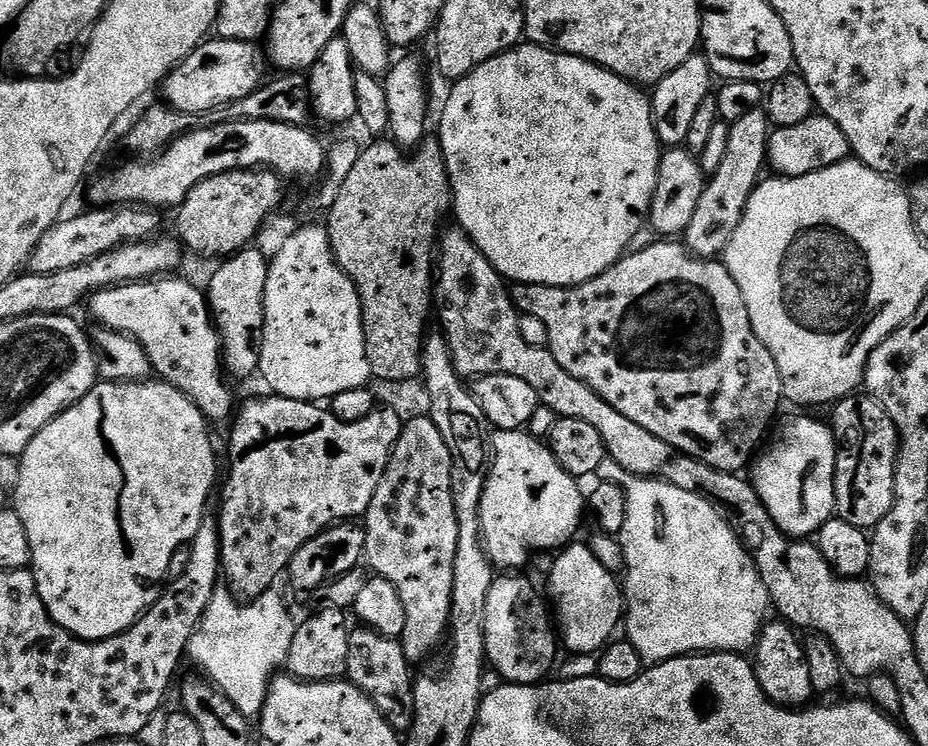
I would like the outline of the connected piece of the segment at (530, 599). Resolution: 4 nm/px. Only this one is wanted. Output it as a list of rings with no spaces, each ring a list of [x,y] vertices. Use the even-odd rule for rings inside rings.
[[[500,574],[493,579],[490,595],[486,597],[484,654],[491,671],[493,668],[501,681],[539,684],[547,677],[544,675],[551,670],[552,663],[553,668],[557,663],[558,632],[542,592],[541,596],[524,574]]]

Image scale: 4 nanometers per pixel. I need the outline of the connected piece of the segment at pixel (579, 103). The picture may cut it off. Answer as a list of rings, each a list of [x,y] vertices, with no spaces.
[[[527,42],[510,49],[509,52],[503,52],[501,56],[495,56],[486,62],[482,62],[470,74],[466,74],[462,79],[455,81],[455,83],[451,85],[451,88],[452,93],[449,94],[448,101],[444,104],[444,113],[440,116],[440,133],[438,133],[438,139],[444,151],[444,164],[448,168],[448,180],[452,184],[454,217],[456,216],[455,223],[464,229],[466,235],[476,243],[478,250],[492,263],[496,271],[504,277],[505,281],[515,282],[517,284],[545,284],[546,286],[558,286],[559,288],[573,288],[576,284],[590,282],[594,278],[598,278],[598,274],[602,274],[607,268],[619,262],[620,257],[625,255],[625,253],[633,247],[632,239],[634,239],[643,228],[646,228],[648,211],[652,208],[654,190],[658,182],[662,145],[659,138],[656,137],[656,131],[654,130],[651,99],[649,99],[645,93],[643,96],[643,94],[640,93],[643,91],[641,91],[637,85],[631,84],[629,80],[624,80],[618,74],[614,74],[610,70],[600,67],[599,64],[592,64],[589,60],[583,60],[577,56],[567,56],[565,52],[554,52],[551,48],[539,48],[537,44],[529,44]]]

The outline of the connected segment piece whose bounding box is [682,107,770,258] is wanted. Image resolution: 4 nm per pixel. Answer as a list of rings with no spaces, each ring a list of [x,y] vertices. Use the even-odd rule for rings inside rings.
[[[763,107],[750,110],[750,114],[745,114],[738,118],[738,122],[730,125],[726,154],[718,165],[718,170],[711,173],[710,179],[705,183],[702,198],[698,198],[698,206],[694,209],[694,218],[690,218],[690,226],[682,234],[683,243],[693,256],[719,257],[728,247],[730,238],[734,238],[734,230],[738,230],[742,222],[750,194],[754,194],[757,184],[765,175],[764,168],[766,170],[769,163],[769,135],[768,114]]]

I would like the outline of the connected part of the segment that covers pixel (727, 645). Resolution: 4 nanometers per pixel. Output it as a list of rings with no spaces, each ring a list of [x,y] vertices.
[[[611,458],[604,459],[598,476],[601,481],[622,486],[622,490],[626,494],[626,526],[622,526],[618,537],[623,556],[624,631],[626,630],[626,638],[638,650],[639,656],[643,658],[645,665],[660,664],[663,661],[672,660],[675,656],[690,656],[701,652],[734,652],[744,654],[747,653],[747,648],[748,651],[755,649],[756,641],[760,639],[760,630],[764,627],[766,617],[769,615],[767,612],[770,612],[768,591],[758,574],[755,562],[752,560],[752,553],[744,549],[744,543],[737,536],[736,531],[729,526],[723,512],[711,500],[702,498],[697,492],[678,490],[678,486],[670,486],[662,479],[647,480],[645,476],[635,476],[626,470],[622,470],[622,466],[615,464]]]

